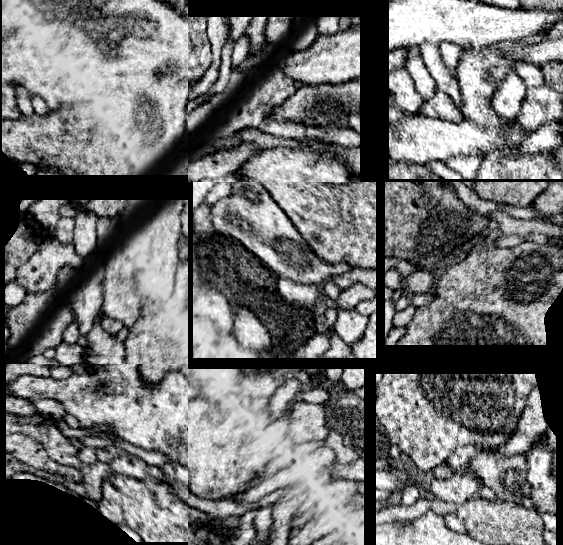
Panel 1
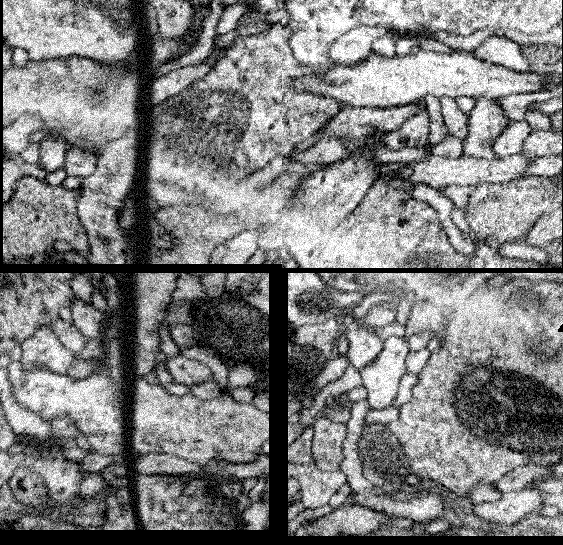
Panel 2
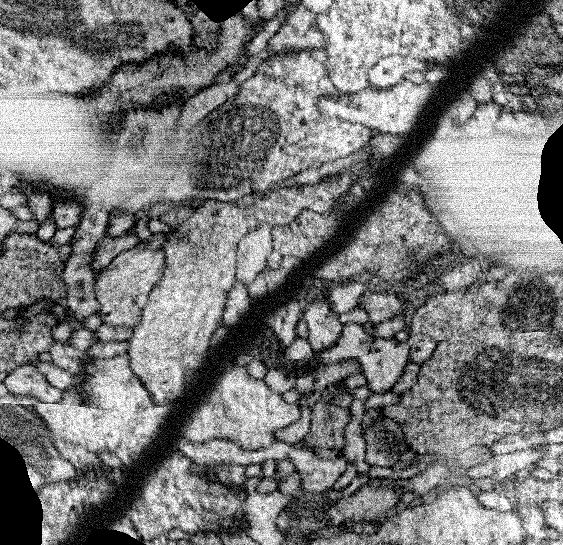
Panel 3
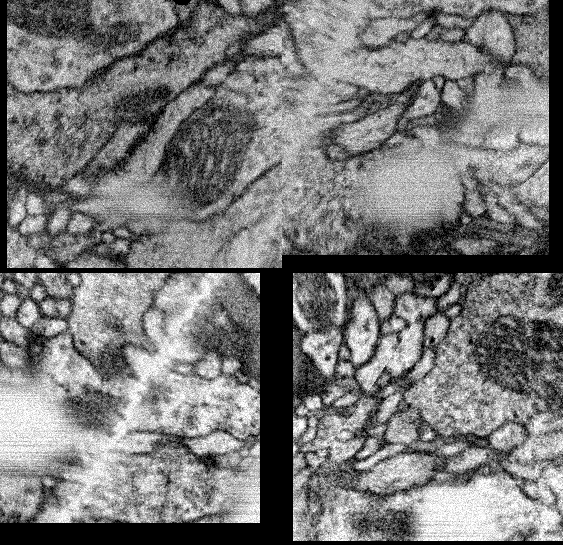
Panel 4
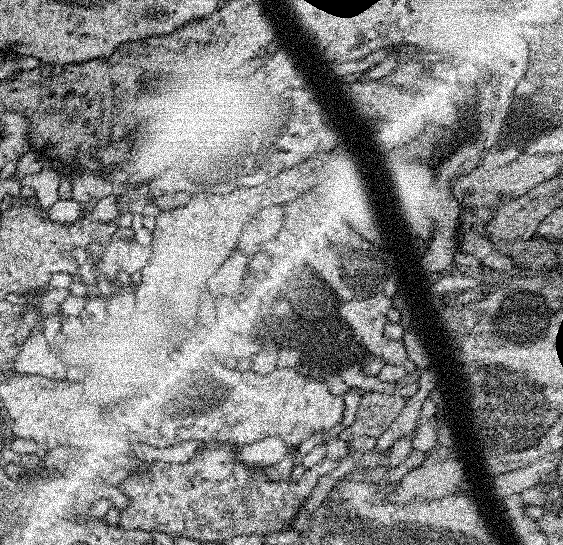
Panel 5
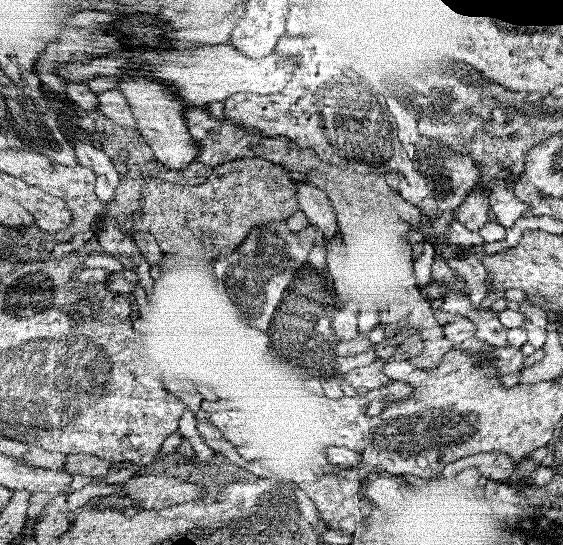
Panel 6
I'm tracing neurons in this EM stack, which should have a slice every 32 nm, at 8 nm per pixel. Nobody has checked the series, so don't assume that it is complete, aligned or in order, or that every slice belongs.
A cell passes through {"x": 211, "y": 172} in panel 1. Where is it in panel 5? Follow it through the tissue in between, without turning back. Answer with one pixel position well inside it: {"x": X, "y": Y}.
{"x": 191, "y": 242}

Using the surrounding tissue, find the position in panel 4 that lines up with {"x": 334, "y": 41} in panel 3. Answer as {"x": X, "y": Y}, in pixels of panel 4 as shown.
{"x": 308, "y": 33}

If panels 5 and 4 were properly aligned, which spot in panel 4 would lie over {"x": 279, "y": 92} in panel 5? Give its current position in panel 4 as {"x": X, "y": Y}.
{"x": 240, "y": 106}

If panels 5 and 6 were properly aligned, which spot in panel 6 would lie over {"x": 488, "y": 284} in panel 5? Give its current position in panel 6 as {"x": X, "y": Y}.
{"x": 67, "y": 267}

